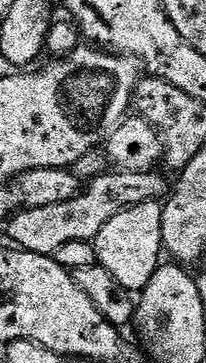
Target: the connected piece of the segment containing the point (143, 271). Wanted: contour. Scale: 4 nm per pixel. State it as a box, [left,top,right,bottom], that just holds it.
[92,201,163,293]

